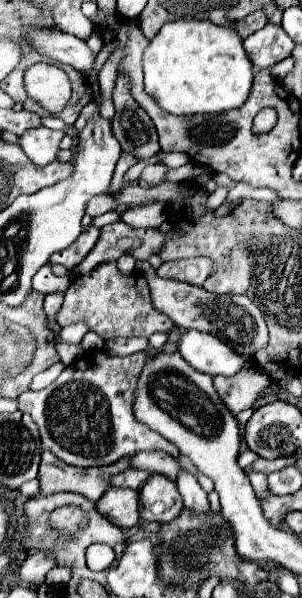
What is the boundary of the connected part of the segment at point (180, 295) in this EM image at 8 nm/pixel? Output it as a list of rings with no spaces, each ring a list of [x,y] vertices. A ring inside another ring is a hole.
[[[138,263],[136,269],[146,277],[148,285],[150,285],[152,307],[158,313],[168,315],[178,329],[182,329],[182,331],[196,329],[196,331],[210,333],[210,335],[218,337],[220,341],[228,343],[234,351],[242,353],[246,359],[252,357],[254,349],[262,349],[266,345],[268,329],[264,323],[264,317],[262,317],[260,309],[248,297],[244,297],[244,295],[232,295],[232,299],[230,299],[230,295],[218,297],[218,295],[208,293],[206,289],[190,285],[190,283],[160,279],[148,263]]]

